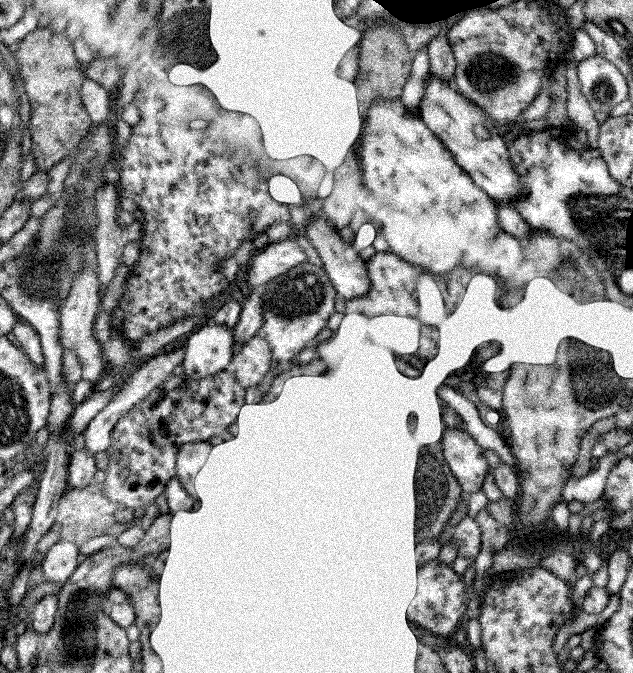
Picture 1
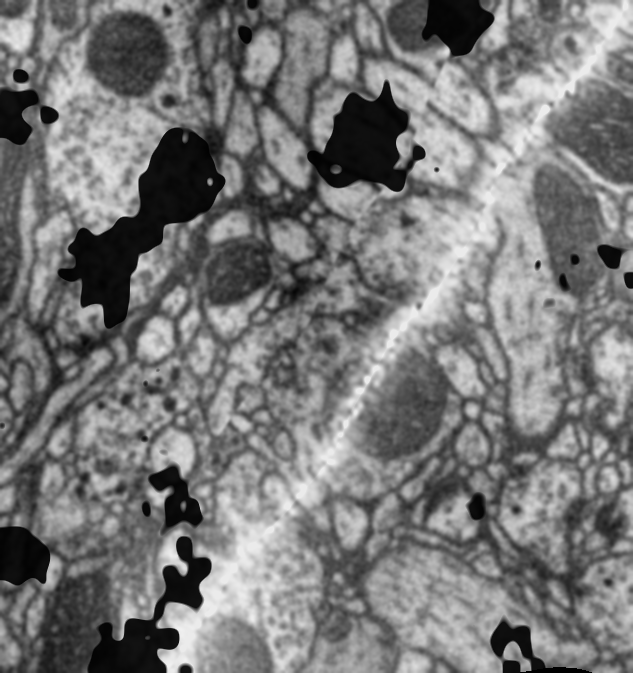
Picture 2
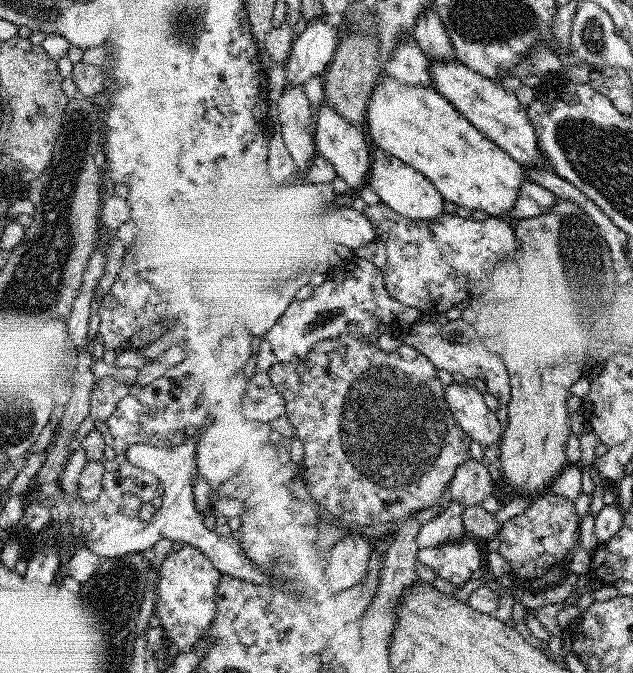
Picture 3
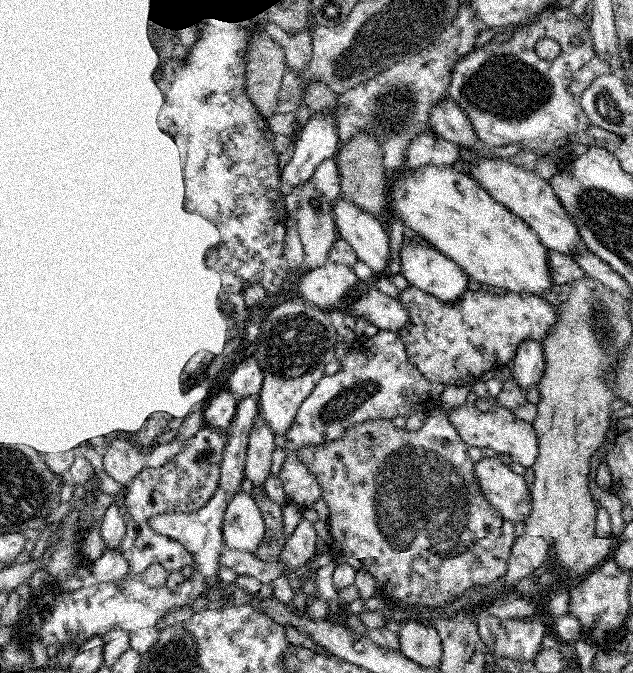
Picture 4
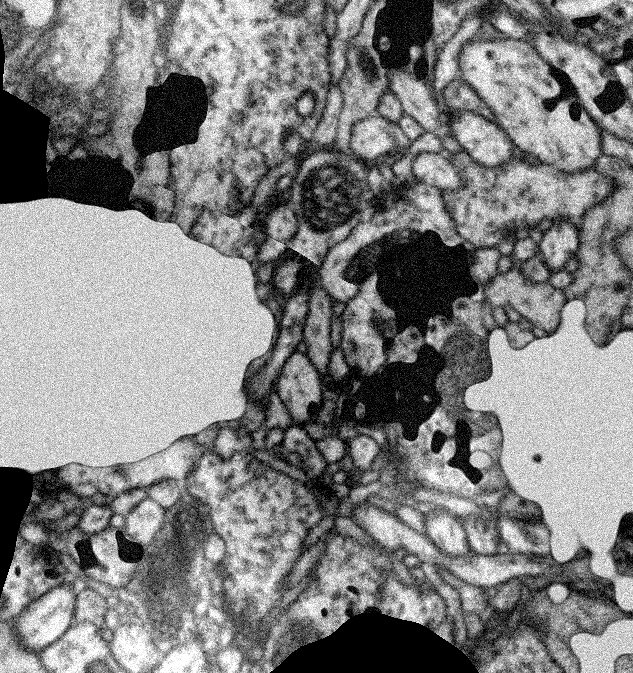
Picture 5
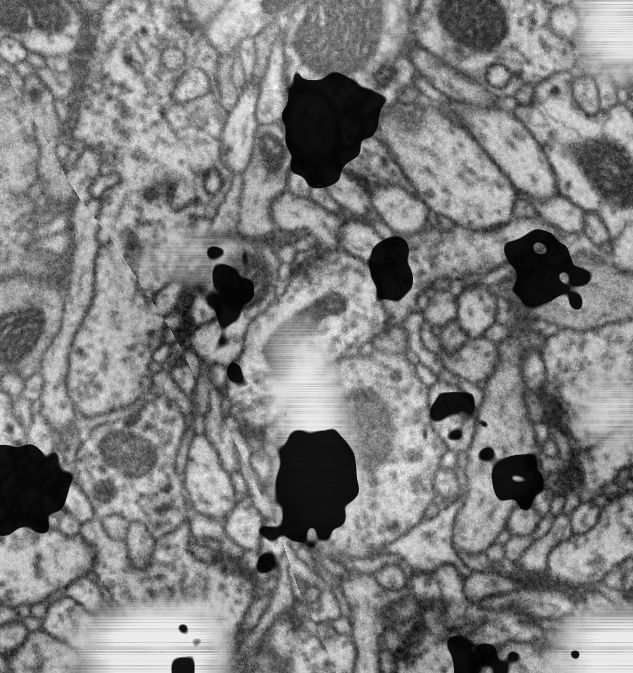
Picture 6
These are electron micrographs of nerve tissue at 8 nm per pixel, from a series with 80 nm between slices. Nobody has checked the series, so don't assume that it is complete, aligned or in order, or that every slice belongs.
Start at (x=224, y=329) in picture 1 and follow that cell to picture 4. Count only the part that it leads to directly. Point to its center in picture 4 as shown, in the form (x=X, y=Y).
(x=218, y=414)

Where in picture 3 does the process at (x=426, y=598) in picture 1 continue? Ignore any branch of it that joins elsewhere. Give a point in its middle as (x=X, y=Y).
(x=457, y=561)

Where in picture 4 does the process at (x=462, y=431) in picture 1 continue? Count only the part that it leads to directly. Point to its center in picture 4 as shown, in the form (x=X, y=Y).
(x=506, y=492)

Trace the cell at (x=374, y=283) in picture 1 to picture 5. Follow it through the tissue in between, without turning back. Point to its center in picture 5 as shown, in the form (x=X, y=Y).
(x=493, y=202)

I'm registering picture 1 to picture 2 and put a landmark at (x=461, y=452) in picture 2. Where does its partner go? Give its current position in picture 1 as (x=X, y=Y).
(x=453, y=551)

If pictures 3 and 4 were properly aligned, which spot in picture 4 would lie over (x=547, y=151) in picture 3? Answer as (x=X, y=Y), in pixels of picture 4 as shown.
(x=565, y=218)

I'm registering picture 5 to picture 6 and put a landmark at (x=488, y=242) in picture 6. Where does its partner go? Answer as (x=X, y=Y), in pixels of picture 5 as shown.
(x=573, y=189)

